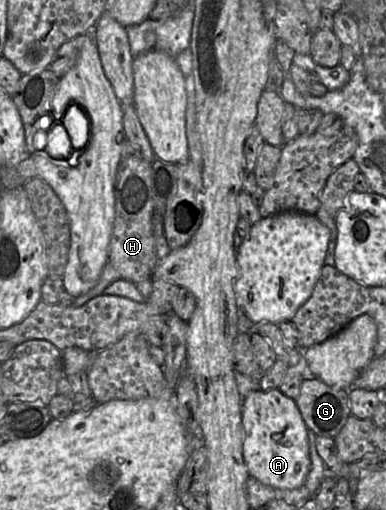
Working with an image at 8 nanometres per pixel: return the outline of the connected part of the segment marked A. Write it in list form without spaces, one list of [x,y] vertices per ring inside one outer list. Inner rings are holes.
[[[279,389],[255,390],[242,400],[243,458],[249,476],[280,490],[300,488],[310,471],[308,427],[296,401]]]

